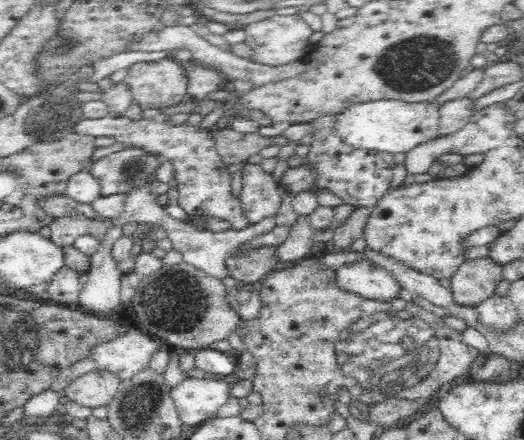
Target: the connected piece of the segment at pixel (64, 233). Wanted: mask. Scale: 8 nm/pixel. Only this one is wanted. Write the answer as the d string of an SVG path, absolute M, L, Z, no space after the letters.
M64 216L54 218L49 223L50 241L61 248L72 245L77 237L90 235L101 239L107 230L106 223L100 218L88 219L84 216Z

